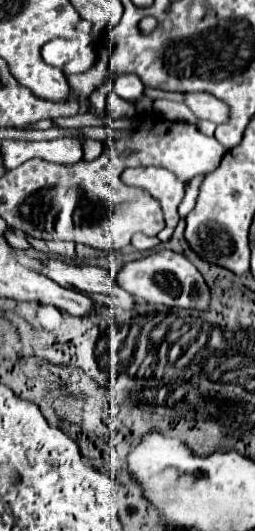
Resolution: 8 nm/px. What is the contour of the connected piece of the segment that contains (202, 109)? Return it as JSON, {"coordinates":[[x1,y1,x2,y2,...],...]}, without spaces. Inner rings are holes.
{"coordinates":[[186,93,186,105,198,119,214,123,226,123,230,119,230,107,210,93]]}

